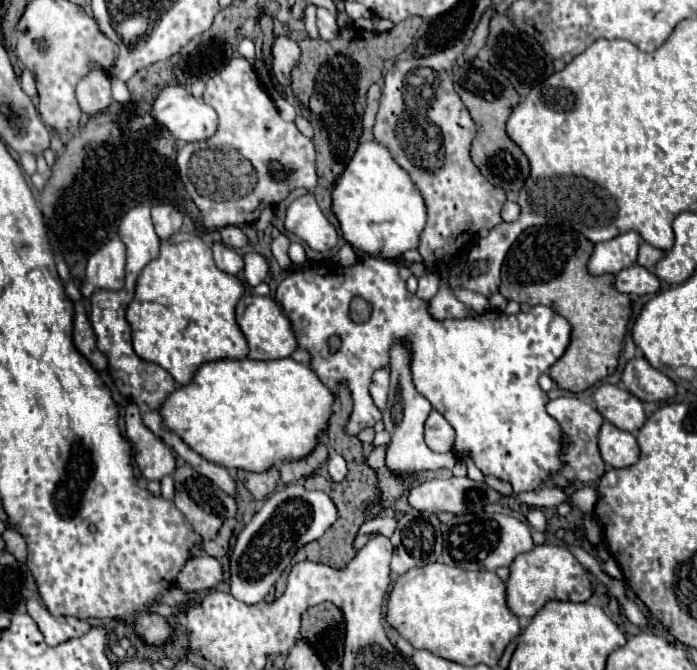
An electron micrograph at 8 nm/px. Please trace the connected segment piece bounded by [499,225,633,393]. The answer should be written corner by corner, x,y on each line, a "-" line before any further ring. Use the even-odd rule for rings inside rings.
529,227
525,229
507,253
501,269
499,293
505,299
529,305
551,305
563,315
571,327
571,343
565,355
549,369
551,379
567,391
581,393
597,381
609,377
617,369
623,337
631,319
631,299
615,289
615,277
593,277
587,271
587,261
593,253
593,243
567,227

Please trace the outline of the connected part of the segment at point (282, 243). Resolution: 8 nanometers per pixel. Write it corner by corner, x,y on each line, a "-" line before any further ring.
279,235
277,239
273,239
273,243
271,243
271,253
273,253
273,257
279,261
279,263
287,263
289,261
289,257
287,257
287,251
289,249
289,239
285,237
285,235

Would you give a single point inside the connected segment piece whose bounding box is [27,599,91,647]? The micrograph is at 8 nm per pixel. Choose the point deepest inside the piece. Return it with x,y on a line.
55,630

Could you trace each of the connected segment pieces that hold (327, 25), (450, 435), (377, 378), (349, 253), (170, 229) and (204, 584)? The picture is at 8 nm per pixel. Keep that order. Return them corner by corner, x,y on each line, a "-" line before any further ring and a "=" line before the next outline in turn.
317,9
317,27
321,33
321,39
331,41
339,35
339,27
335,23
335,15
329,13
327,9
=
433,409
425,421
427,447
435,453
447,453
447,451
453,451
453,439
455,439
453,427
437,409
=
377,369
373,373
373,383
371,383
371,397
375,405
383,411
387,405
387,393
389,393
389,371
387,369
=
343,245
337,253
337,263
343,267
353,267
359,261
359,255
353,251
351,245
=
155,205
151,209
151,217
153,217
153,225
155,225
159,239
163,241
175,235
183,223
183,215
177,211
175,205
=
209,555
193,557
179,573
179,589
189,591
211,591
223,581
223,565

